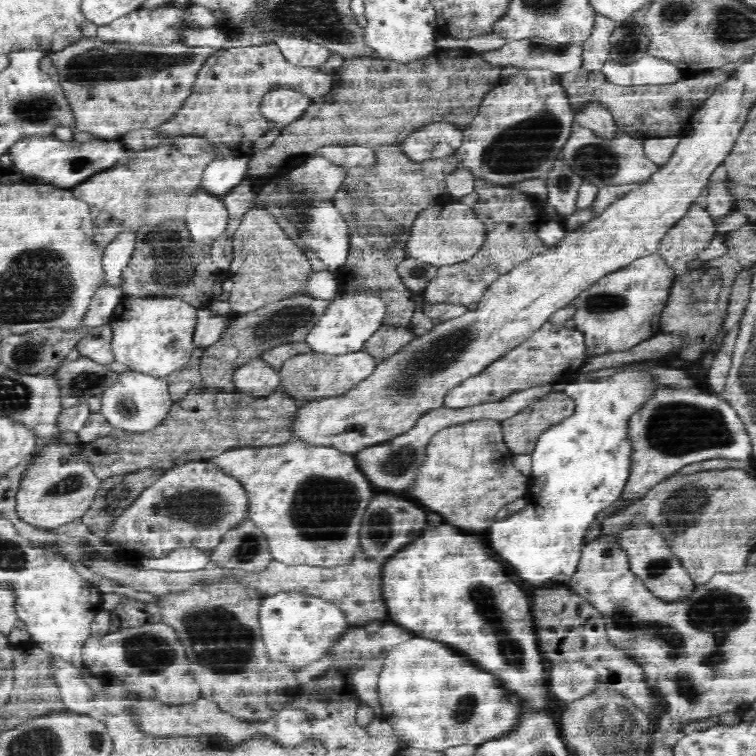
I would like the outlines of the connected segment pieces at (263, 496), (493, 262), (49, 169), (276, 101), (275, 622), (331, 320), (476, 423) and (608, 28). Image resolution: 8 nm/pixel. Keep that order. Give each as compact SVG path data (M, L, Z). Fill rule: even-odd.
M284 442L277 445L268 445L261 447L233 447L222 451L222 454L211 456L206 459L209 463L212 462L214 466L217 466L224 474L228 474L230 478L235 478L244 488L245 498L247 498L247 516L257 527L258 530L263 532L265 539L267 540L269 551L271 552L273 560L282 564L299 565L308 563L310 565L328 566L330 564L340 564L340 562L346 562L354 556L356 552L356 546L358 546L358 530L362 526L362 514L370 502L370 494L374 492L372 488L374 484L368 480L364 471L359 469L356 459L351 454L346 454L341 450L338 450L333 446L310 446L305 442Z
M483 179L476 180L475 191L479 195L479 202L474 205L474 210L488 228L487 239L475 257L438 267L436 274L420 293L424 309L438 305L454 306L462 303L468 306L470 303L476 303L501 274L535 254L542 254L550 247L537 235L542 224L536 222L544 222L547 219L540 216L541 212L536 210L537 207L531 199L527 199L517 190L512 193L508 186L495 186Z
M30 136L18 140L9 151L12 160L12 170L22 174L30 174L29 178L38 176L38 179L46 180L56 186L76 186L78 182L87 180L94 172L105 171L104 168L132 167L139 158L136 151L128 149L120 139L112 139L112 142L88 142L84 144L63 144L58 138L46 138L46 136ZM118 140L118 142L116 142ZM82 148L82 150L76 150ZM62 160L68 160L68 166L62 166Z
M274 87L262 95L260 114L268 121L288 124L304 112L310 101L310 98L296 92L292 87Z
M295 590L278 591L267 595L260 606L260 627L264 642L268 642L268 652L276 660L288 662L292 668L300 668L326 654L324 650L332 646L334 638L348 626L344 613L320 597L298 594Z
M342 294L332 302L331 308L320 318L320 322L312 328L312 332L306 338L311 349L333 355L362 349L371 334L383 324L381 320L385 314L384 303L376 296L368 294Z
M480 418L438 430L425 446L422 462L412 477L410 492L434 512L440 512L446 522L462 528L488 528L504 504L529 493L528 476L512 465L514 453L504 441L503 421ZM454 466L454 468L442 468Z
M599 14L596 28L592 30L592 36L585 40L583 45L583 66L589 73L598 73L609 61L609 36L619 26L618 23Z

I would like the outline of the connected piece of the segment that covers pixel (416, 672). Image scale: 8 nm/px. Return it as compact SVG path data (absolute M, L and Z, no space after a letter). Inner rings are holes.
M414 636L390 650L384 660L378 690L380 694L383 720L394 727L401 746L416 750L443 752L452 746L477 746L509 731L518 715L518 706L510 706L504 698L504 690L498 686L496 678L486 670L472 666L454 654L442 642L430 638Z

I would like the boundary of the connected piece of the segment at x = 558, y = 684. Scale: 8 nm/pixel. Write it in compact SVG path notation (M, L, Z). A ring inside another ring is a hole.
M564 662L564 664L554 664L552 666L552 688L554 694L562 700L576 700L588 690L592 691L592 686L599 682L596 680L596 672L590 666L584 666L580 662Z

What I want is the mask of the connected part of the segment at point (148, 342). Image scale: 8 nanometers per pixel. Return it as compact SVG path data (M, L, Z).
M124 295L109 318L116 362L146 374L165 377L181 370L196 350L194 332L199 307L176 295Z

